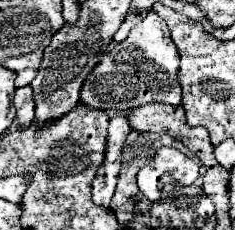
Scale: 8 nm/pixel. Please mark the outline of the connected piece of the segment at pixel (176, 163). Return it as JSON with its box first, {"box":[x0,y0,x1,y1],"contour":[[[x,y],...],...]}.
{"box":[137,148,199,202],"contour":[[[161,148],[153,160],[139,170],[137,186],[147,198],[151,198],[151,202],[159,202],[165,186],[191,186],[197,176],[199,166],[195,160],[187,158],[177,148]]]}

